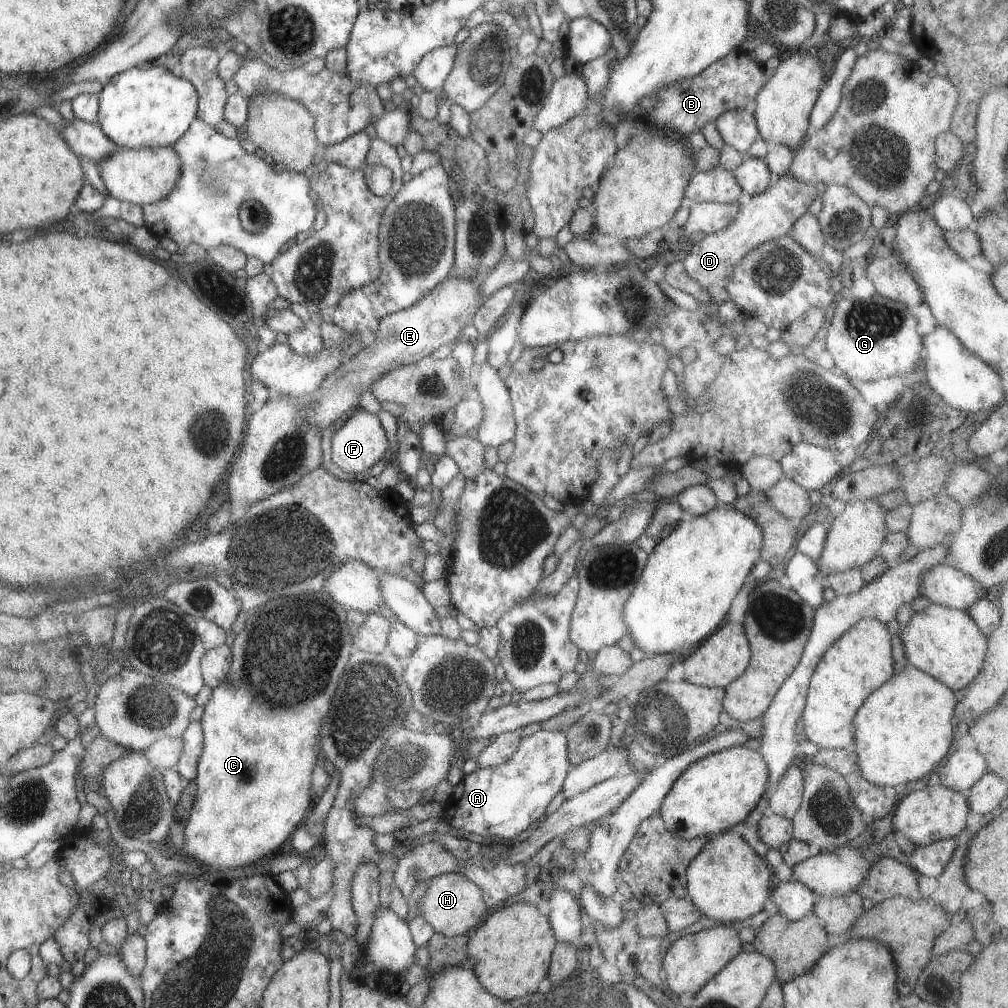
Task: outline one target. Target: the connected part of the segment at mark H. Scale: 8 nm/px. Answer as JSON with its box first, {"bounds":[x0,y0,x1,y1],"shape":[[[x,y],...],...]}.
{"bounds":[418,873,487,937],"shape":[[[443,873],[429,881],[425,894],[418,899],[418,910],[435,933],[446,937],[469,934],[483,920],[487,907],[479,888],[459,873]]]}

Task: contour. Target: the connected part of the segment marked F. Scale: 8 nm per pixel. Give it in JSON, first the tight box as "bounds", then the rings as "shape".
{"bounds":[327,410,390,472],"shape":[[[357,410],[347,418],[343,425],[327,437],[330,442],[330,458],[333,466],[345,472],[366,471],[377,460],[386,455],[390,441],[377,417],[370,412]]]}

